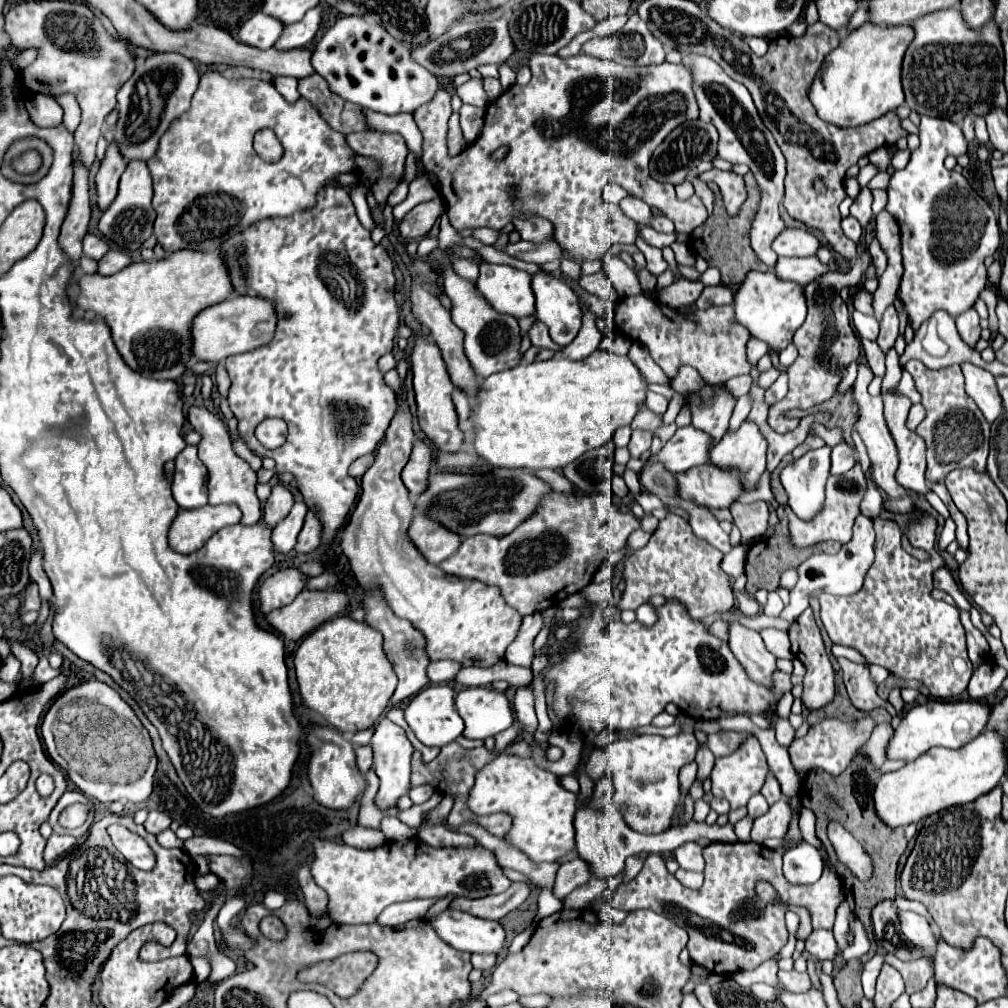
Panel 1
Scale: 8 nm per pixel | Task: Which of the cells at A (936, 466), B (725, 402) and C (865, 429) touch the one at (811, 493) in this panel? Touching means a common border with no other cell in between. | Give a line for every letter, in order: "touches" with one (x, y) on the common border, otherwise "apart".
A: apart
B: apart
C: apart

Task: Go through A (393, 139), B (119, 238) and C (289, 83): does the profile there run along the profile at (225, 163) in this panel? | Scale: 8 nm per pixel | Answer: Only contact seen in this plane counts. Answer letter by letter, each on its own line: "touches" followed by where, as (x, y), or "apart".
A: touches (349, 145)
B: touches (152, 196)
C: touches (283, 95)

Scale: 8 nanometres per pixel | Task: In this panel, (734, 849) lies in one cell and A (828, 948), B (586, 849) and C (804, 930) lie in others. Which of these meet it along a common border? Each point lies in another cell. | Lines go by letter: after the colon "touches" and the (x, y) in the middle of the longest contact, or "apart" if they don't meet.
A: touches (823, 928)
B: touches (725, 842)
C: touches (807, 908)

